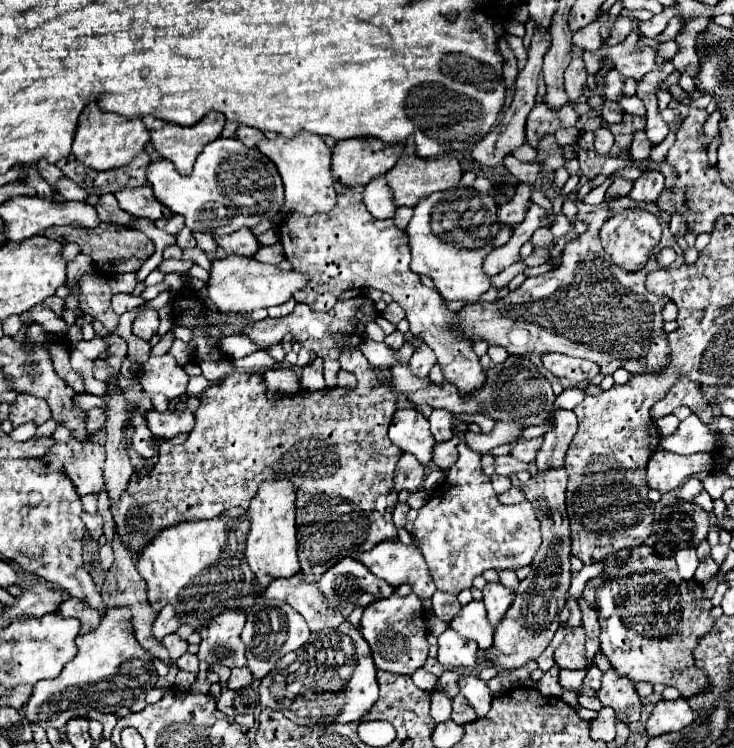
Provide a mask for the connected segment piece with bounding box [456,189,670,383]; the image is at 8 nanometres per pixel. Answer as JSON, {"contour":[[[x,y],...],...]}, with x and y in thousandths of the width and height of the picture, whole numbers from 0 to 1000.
{"contour":[[[798,253],[787,258],[785,290],[801,301],[801,309],[771,328],[766,336],[766,352],[741,368],[719,370],[687,400],[632,408],[621,418],[624,451],[643,459],[657,453],[665,461],[687,464],[695,475],[719,475],[738,499],[741,488],[736,477],[744,472],[757,469],[796,477],[815,485],[815,512],[826,499],[837,499],[839,491],[853,491],[858,499],[875,499],[894,496],[910,485],[913,467],[907,461],[907,445],[902,443],[905,429],[899,416],[913,400],[883,392],[877,384],[883,368],[880,360],[856,365],[837,354],[815,320],[817,301],[845,282],[872,277],[898,289],[899,279],[894,271],[872,269],[872,274],[866,274],[858,261],[801,274],[793,269],[798,258]]]}

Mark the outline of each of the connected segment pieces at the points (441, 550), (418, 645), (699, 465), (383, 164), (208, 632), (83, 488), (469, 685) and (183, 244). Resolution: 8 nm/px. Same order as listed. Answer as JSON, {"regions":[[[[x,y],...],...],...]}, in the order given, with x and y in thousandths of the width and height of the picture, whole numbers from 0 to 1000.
{"regions":[[[[632,590],[624,595],[624,616],[610,627],[608,643],[602,651],[589,659],[583,672],[569,680],[569,691],[564,697],[564,710],[561,710],[564,729],[569,729],[572,739],[580,747],[583,763],[599,790],[624,795],[629,787],[643,785],[643,774],[657,769],[662,761],[708,761],[714,755],[722,755],[733,731],[736,731],[736,699],[730,697],[725,675],[719,670],[711,670],[706,675],[684,675],[670,654],[668,638],[659,635],[657,630],[657,616],[654,606],[646,606]]],[[[564,793],[553,798],[534,795],[529,801],[518,801],[507,806],[501,814],[496,814],[496,822],[490,830],[490,846],[504,860],[507,878],[515,894],[561,902],[561,897],[575,892],[583,878],[586,860],[580,854],[583,844],[578,830],[578,809]]],[[[896,598],[886,610],[880,624],[880,643],[886,654],[910,659],[929,648],[946,632],[970,630],[973,611],[963,604],[944,608],[924,608]]],[[[471,186],[452,199],[452,234],[466,247],[499,247],[534,226],[548,205],[548,191],[523,194],[512,186]]],[[[308,817],[292,825],[283,836],[272,841],[272,892],[286,892],[289,886],[302,886],[313,894],[332,892],[332,860],[327,857],[327,844],[335,833],[335,817]]],[[[104,590],[76,592],[63,608],[65,630],[87,627],[98,646],[104,648],[106,662],[131,659],[134,648],[142,648],[139,624],[142,624],[142,595],[128,590]]],[[[649,902],[629,905],[624,910],[624,921],[635,932],[638,943],[649,951],[651,959],[659,959],[665,953],[668,937],[670,937],[670,926],[665,924],[665,918],[662,918],[662,913],[657,908],[651,908]]],[[[251,303],[243,314],[240,314],[240,328],[245,330],[245,333],[253,333],[253,330],[267,330],[267,322],[264,322],[264,314],[262,314],[262,309],[256,306],[256,303]]]]}

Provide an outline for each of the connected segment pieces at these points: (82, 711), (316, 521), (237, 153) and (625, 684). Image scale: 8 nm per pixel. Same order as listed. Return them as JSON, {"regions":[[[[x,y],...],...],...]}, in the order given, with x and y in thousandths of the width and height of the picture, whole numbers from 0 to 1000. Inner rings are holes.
{"regions":[[[[169,811],[147,814],[147,820],[139,825],[131,844],[104,852],[104,865],[106,865],[104,878],[87,889],[87,897],[76,908],[57,908],[54,913],[49,913],[44,929],[38,932],[35,943],[30,945],[30,951],[35,953],[35,961],[41,967],[60,967],[60,975],[65,975],[65,972],[82,975],[95,964],[95,959],[117,959],[117,953],[125,948],[139,951],[139,953],[158,953],[163,945],[177,948],[185,937],[193,937],[199,932],[202,921],[213,918],[215,900],[207,889],[207,876],[185,860],[180,836],[177,836],[177,825],[180,825],[177,817]]],[[[474,464],[466,469],[463,475],[463,485],[469,488],[469,493],[480,496],[488,507],[488,515],[482,520],[439,520],[439,523],[409,523],[403,528],[390,528],[384,531],[381,536],[365,536],[365,528],[362,528],[362,509],[360,509],[360,501],[354,499],[316,499],[311,501],[308,507],[302,507],[300,512],[292,512],[286,515],[278,525],[275,525],[275,533],[272,533],[272,544],[270,549],[264,552],[267,557],[267,568],[262,574],[262,579],[256,579],[253,590],[237,595],[237,590],[223,590],[221,598],[218,598],[218,611],[215,611],[215,619],[210,622],[210,627],[199,635],[188,635],[188,632],[180,632],[180,643],[174,646],[174,654],[163,662],[161,670],[153,670],[150,672],[150,683],[153,683],[153,691],[155,691],[155,699],[158,699],[158,715],[166,726],[172,726],[174,737],[183,739],[183,742],[191,742],[193,734],[223,707],[234,705],[234,702],[243,702],[243,699],[251,699],[251,697],[270,697],[270,694],[289,694],[300,686],[305,686],[308,680],[316,680],[316,678],[330,678],[330,680],[338,680],[343,664],[349,662],[351,656],[351,648],[360,646],[360,643],[381,643],[381,640],[390,640],[395,643],[401,651],[403,651],[403,707],[406,707],[406,747],[409,747],[409,755],[411,755],[411,766],[425,766],[425,769],[439,769],[444,761],[450,761],[452,755],[458,755],[458,750],[469,747],[469,745],[488,745],[488,739],[493,737],[504,737],[512,726],[523,723],[523,721],[534,721],[540,723],[542,715],[540,715],[540,705],[534,699],[534,683],[537,683],[537,675],[542,670],[542,662],[534,651],[534,638],[537,638],[537,624],[540,624],[540,616],[545,614],[548,608],[548,600],[540,598],[531,587],[529,587],[529,568],[531,568],[531,560],[540,549],[540,528],[529,520],[529,509],[531,509],[531,493],[529,491],[520,491],[520,501],[526,504],[526,512],[518,515],[510,509],[510,491],[499,483],[499,477],[493,475],[493,469],[488,464]]],[[[297,183],[283,191],[264,218],[264,231],[256,237],[245,234],[229,213],[204,218],[199,237],[213,266],[234,285],[251,287],[262,309],[294,311],[302,306],[302,314],[311,314],[373,290],[387,271],[387,247],[376,221],[351,199],[338,199],[324,186],[311,183]]],[[[837,894],[823,900],[815,934],[820,943],[831,943],[839,951],[839,959],[850,967],[861,967],[872,959],[872,929],[866,926],[861,908],[845,905]]]]}

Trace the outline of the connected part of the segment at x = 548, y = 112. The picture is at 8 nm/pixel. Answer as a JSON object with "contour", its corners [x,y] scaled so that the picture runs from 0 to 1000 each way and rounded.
{"contour":[[[730,138],[717,162],[717,189],[719,194],[730,194],[738,180],[755,178],[760,170],[777,170],[785,162],[787,154],[777,140],[768,140],[768,146],[747,146],[741,138]]]}

